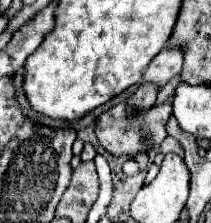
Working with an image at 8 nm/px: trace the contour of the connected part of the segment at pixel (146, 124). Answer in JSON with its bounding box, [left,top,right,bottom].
[97,102,171,156]

